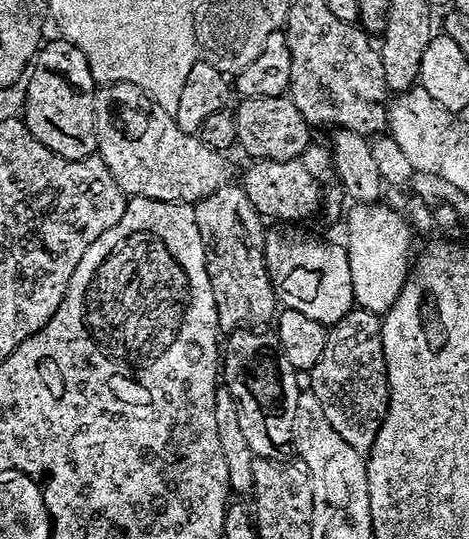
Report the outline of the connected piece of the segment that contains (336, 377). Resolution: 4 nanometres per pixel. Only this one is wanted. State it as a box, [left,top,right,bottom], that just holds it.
[317,309,391,445]

